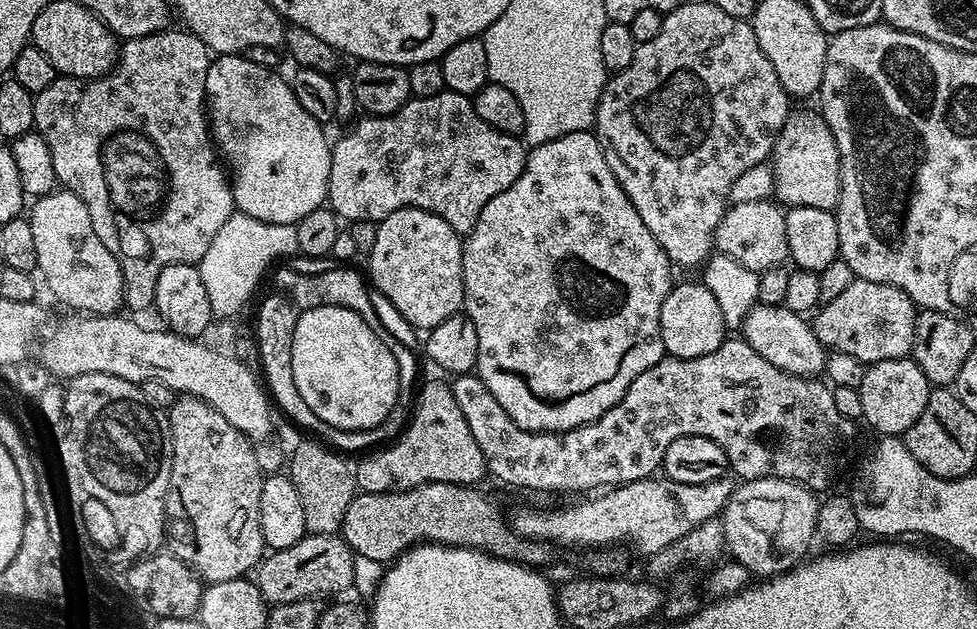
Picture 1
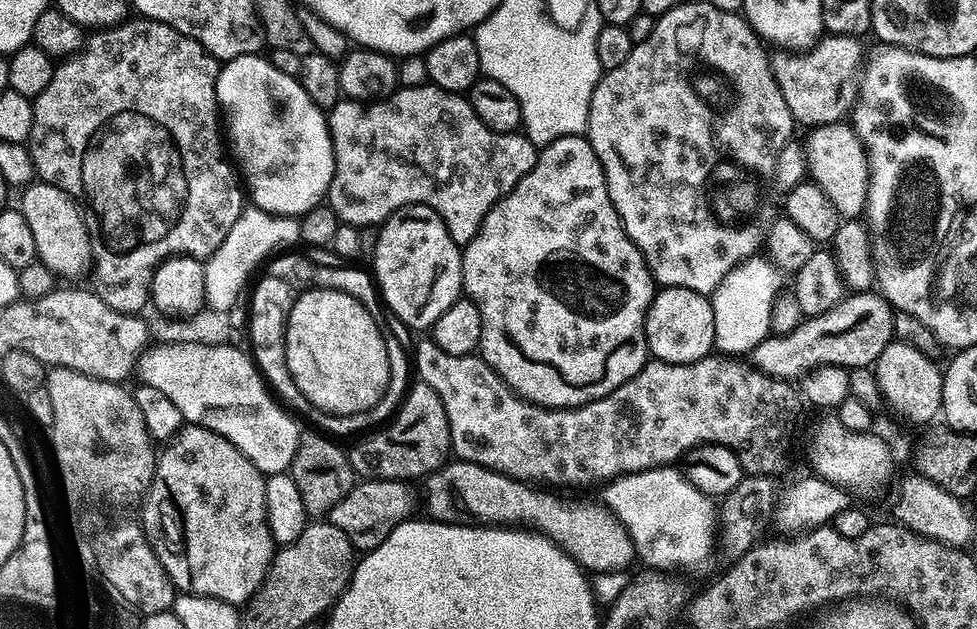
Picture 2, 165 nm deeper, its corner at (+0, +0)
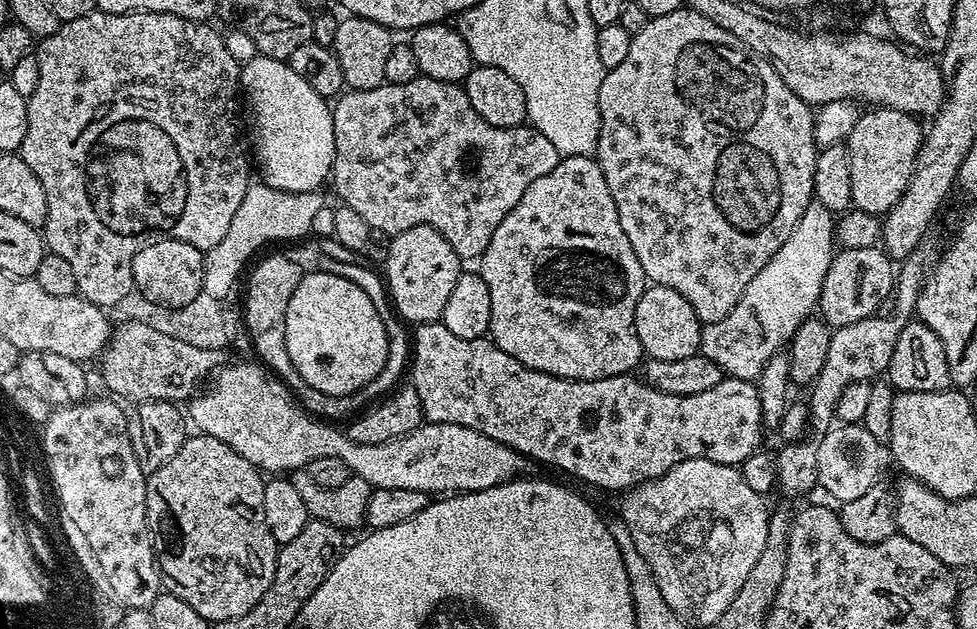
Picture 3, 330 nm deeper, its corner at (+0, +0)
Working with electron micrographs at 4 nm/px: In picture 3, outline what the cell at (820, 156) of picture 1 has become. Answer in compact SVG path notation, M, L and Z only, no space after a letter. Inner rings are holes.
M873 107L871 110L861 111L860 120L850 130L846 147L850 158L850 190L852 191L852 208L865 211L866 214L883 217L902 198L908 188L912 171L916 169L920 155L922 141L922 124L915 116L902 110L893 108Z

